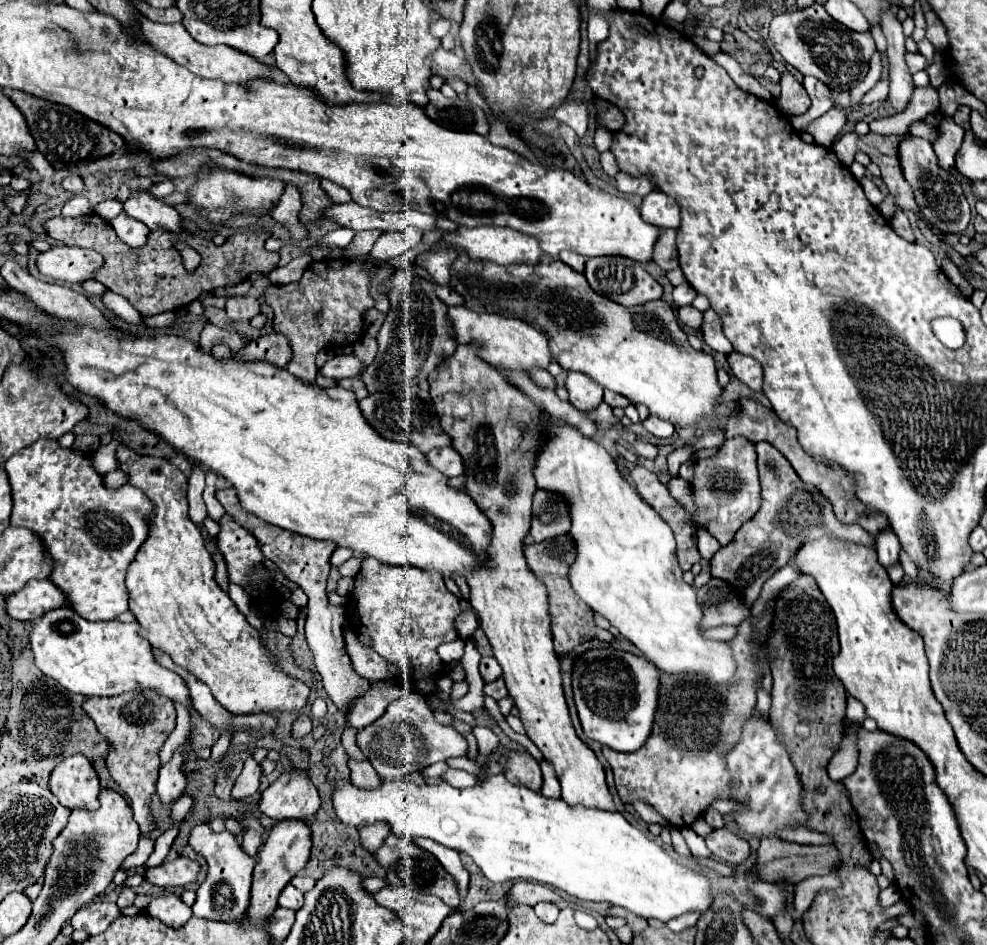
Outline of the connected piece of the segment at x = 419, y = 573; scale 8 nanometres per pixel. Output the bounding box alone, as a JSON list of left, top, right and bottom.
[346,558,462,680]

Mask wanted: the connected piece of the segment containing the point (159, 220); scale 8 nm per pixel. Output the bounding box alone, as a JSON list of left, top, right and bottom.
[122,190,182,232]

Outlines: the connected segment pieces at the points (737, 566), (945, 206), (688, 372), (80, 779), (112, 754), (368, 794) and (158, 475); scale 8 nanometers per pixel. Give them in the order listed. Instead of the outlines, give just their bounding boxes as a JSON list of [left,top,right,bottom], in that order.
[[710,442,874,608],[900,138,970,234],[450,250,722,428],[50,754,100,810],[82,690,176,832],[332,774,714,922],[116,444,310,714]]

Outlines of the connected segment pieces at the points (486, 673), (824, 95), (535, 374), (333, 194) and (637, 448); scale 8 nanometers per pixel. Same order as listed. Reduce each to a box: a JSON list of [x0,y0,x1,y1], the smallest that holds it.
[[480,658,502,682],[794,76,836,130],[530,368,556,386],[320,180,350,202],[633,440,657,459]]

